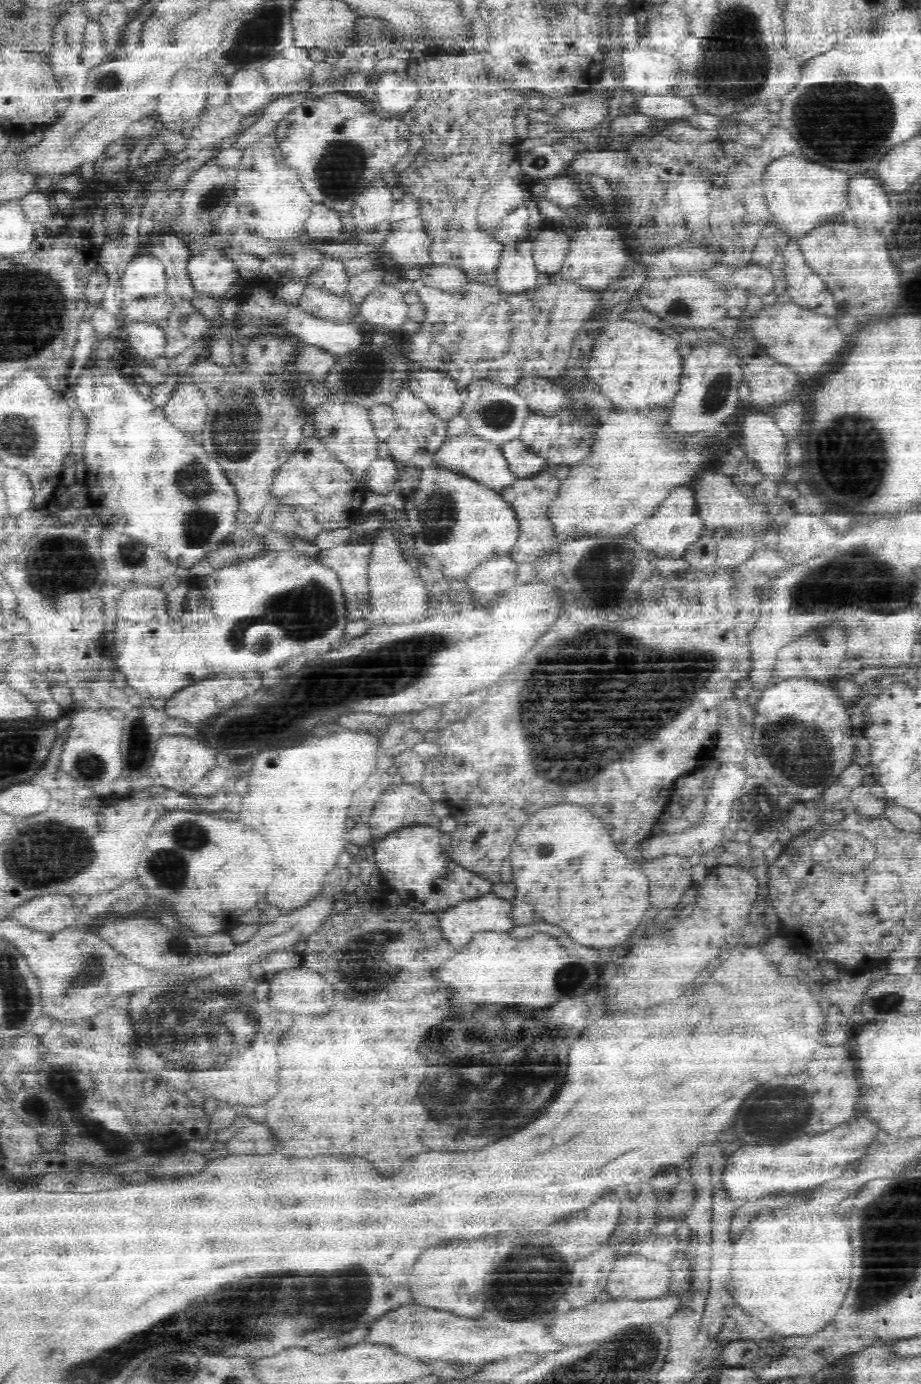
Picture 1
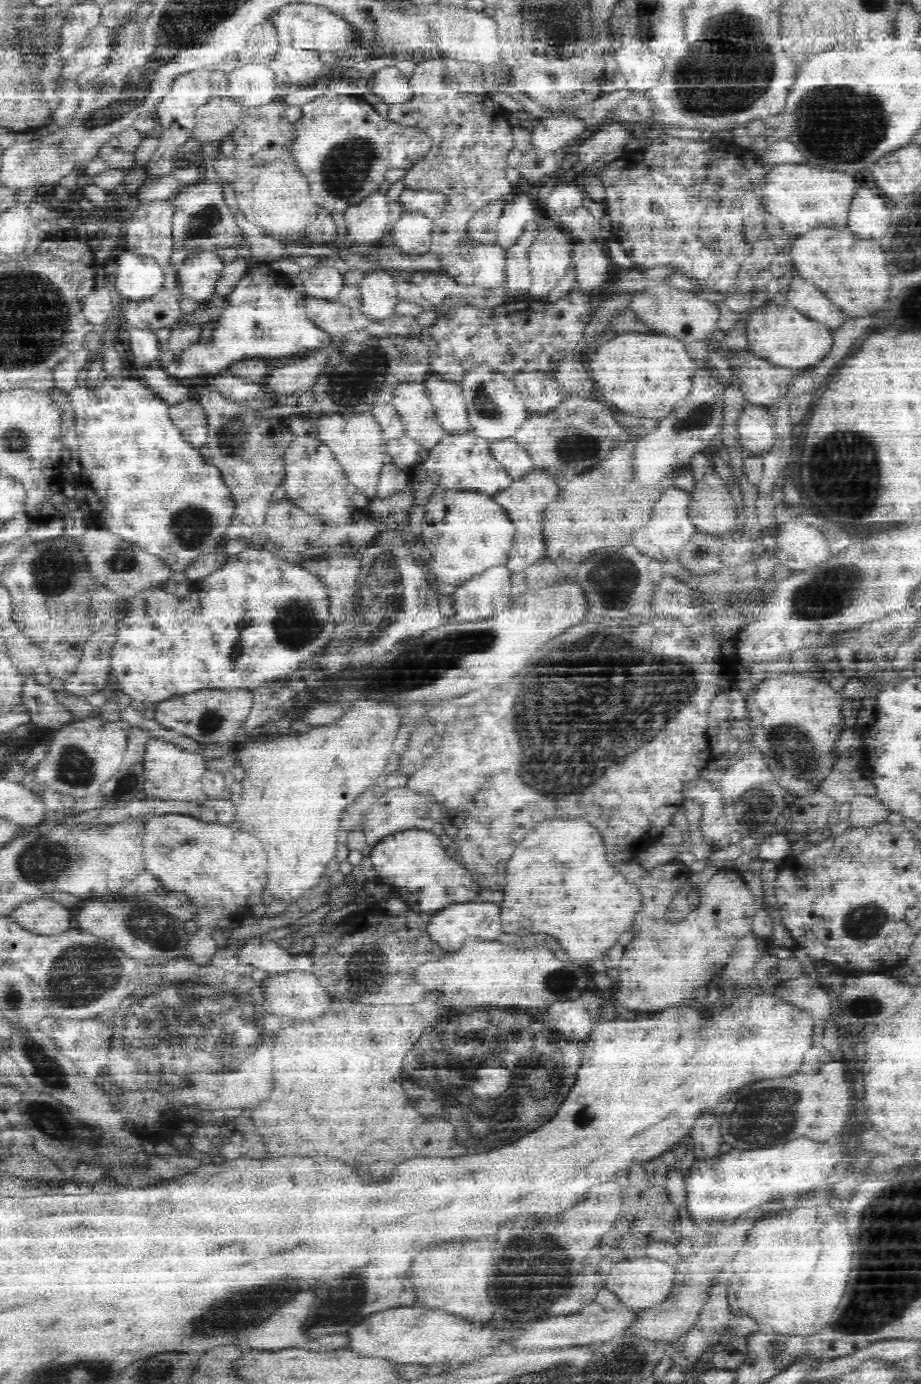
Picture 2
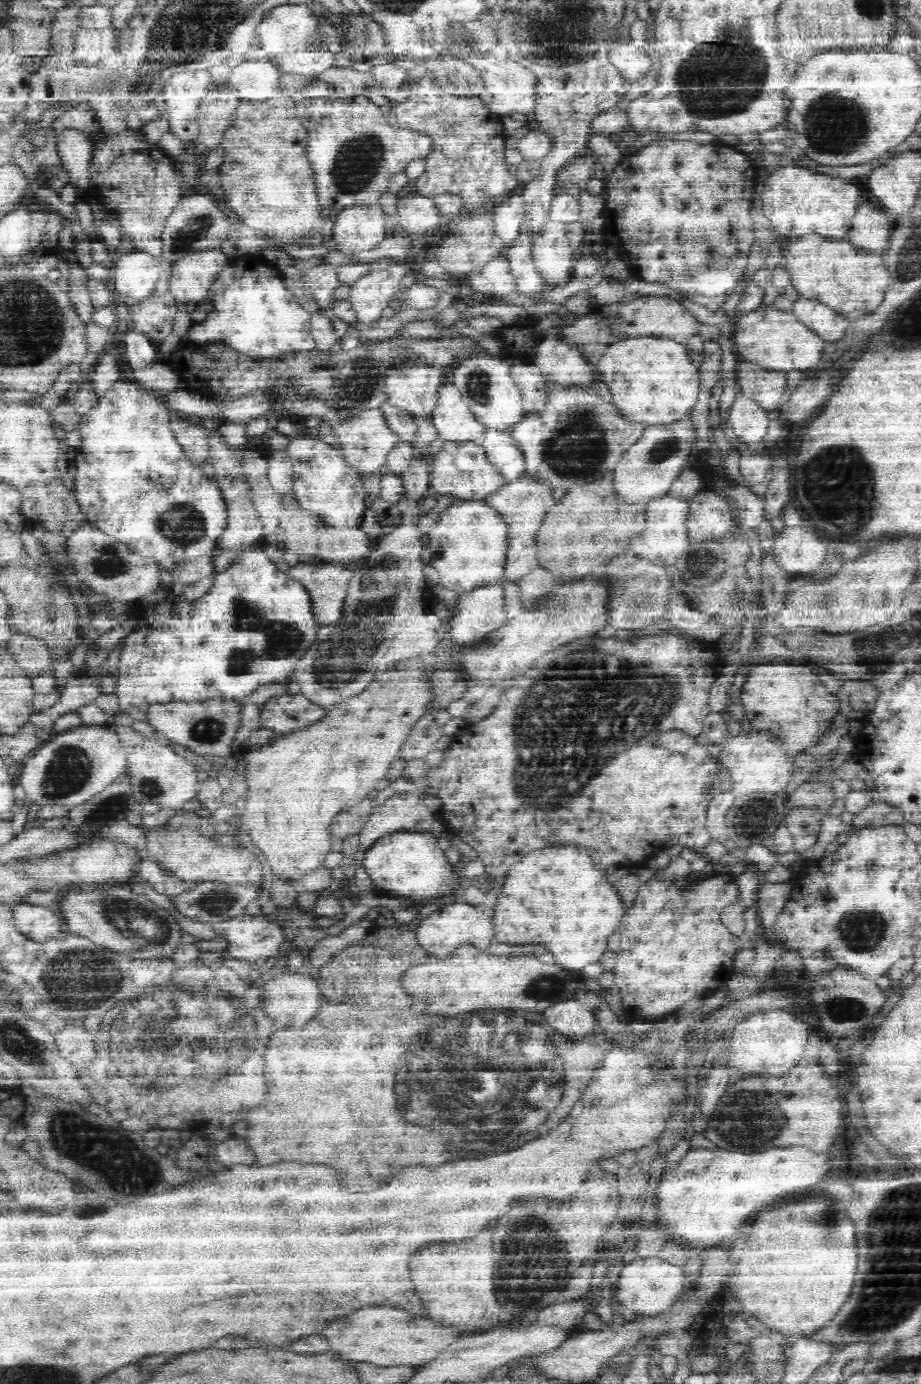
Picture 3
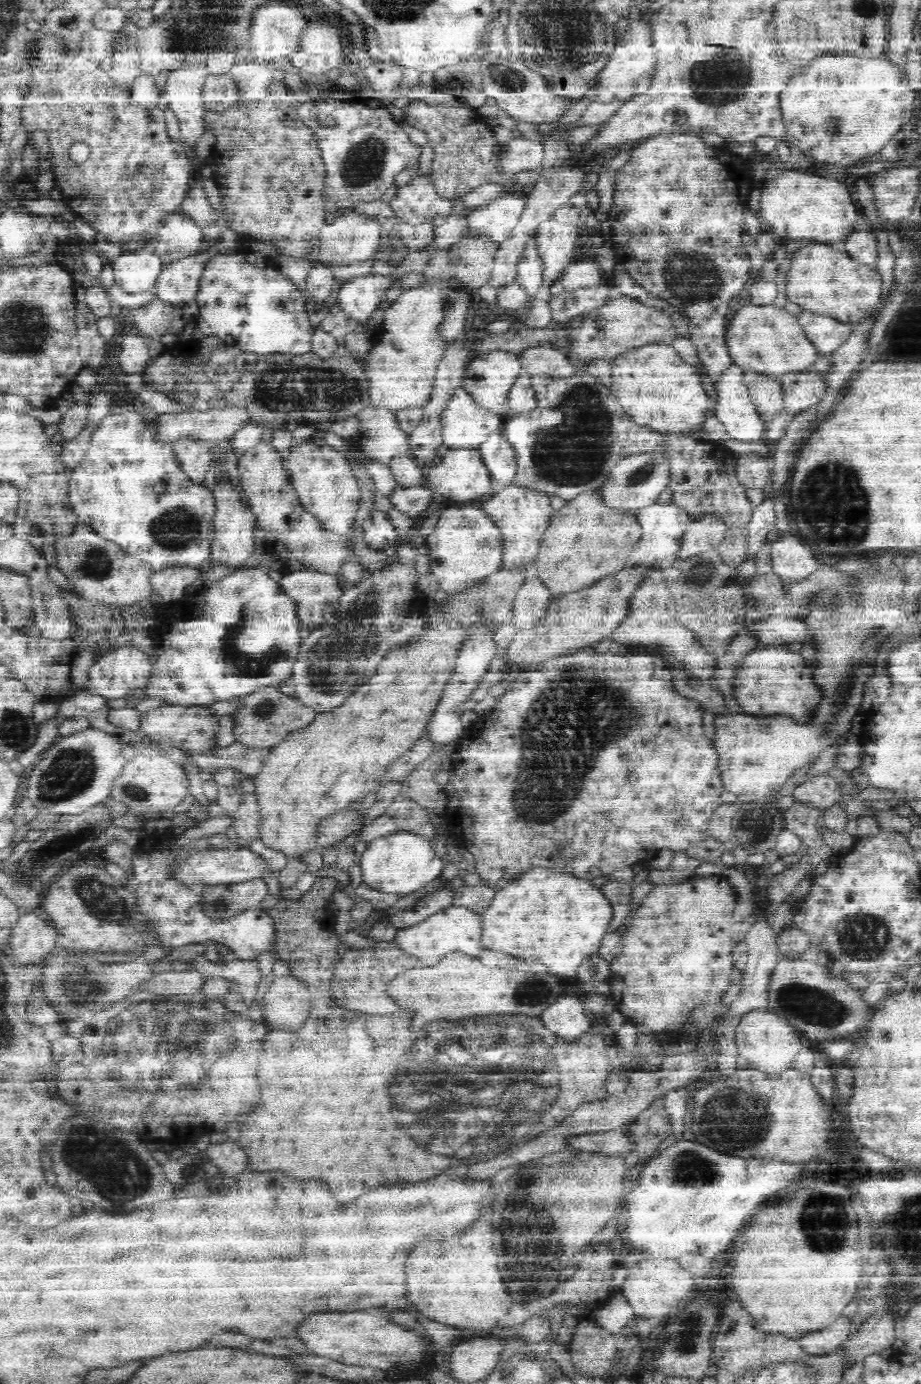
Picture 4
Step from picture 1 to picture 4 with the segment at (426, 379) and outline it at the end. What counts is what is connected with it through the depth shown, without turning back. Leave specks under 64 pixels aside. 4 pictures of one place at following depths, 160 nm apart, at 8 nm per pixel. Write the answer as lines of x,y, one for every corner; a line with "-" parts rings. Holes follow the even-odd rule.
460,387
447,399
441,412
443,443
451,448
479,448
503,422
494,413
482,412
474,406
471,396

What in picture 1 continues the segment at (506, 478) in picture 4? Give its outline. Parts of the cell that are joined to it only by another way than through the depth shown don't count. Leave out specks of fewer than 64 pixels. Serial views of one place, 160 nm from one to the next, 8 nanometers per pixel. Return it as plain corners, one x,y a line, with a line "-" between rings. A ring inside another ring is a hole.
523,440
508,441
501,447
510,470
513,470
517,478
532,477
546,470
554,470
547,458
534,452

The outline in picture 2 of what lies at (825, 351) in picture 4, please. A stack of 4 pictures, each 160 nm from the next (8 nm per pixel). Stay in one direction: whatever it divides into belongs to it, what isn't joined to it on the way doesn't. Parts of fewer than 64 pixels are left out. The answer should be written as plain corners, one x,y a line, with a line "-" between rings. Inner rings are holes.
792,264
793,277
787,291
787,305
802,310
802,314
810,314
810,318
818,318
818,321
826,323
832,330
847,322
849,319
845,312
832,300
828,300
812,281
808,282
806,277
798,276
800,270
796,272
794,266

